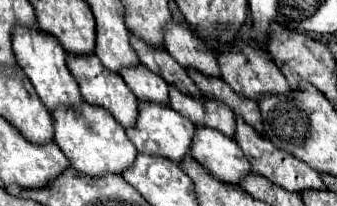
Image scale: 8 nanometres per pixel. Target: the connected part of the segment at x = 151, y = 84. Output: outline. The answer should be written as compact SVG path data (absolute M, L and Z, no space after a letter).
M143 65L121 69L119 75L141 103L169 105L169 85L165 85L165 81L155 73L143 69Z

